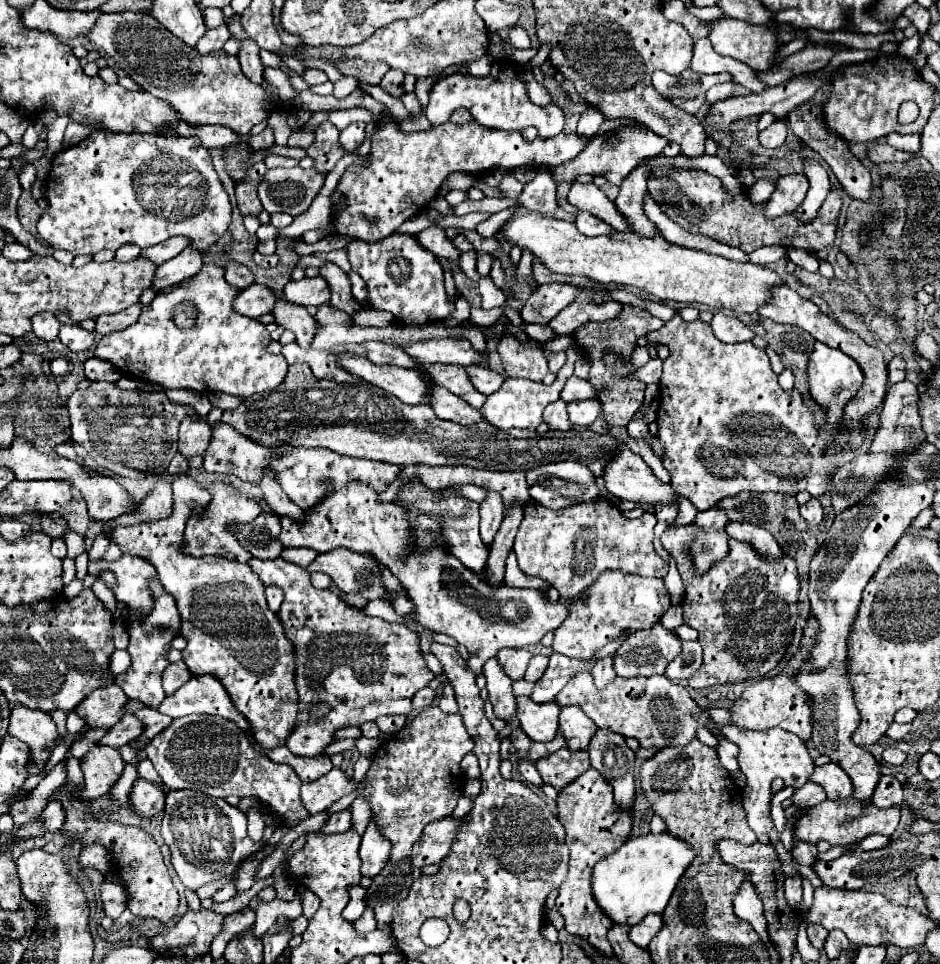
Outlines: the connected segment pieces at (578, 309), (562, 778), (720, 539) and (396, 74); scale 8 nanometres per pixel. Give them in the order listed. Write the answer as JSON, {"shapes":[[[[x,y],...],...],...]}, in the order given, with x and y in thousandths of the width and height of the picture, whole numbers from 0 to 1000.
{"shapes":[[[[620,299],[612,311],[612,315],[603,317],[599,324],[595,324],[595,328],[590,328],[584,338],[597,346],[597,349],[610,349],[614,344],[614,340],[618,340],[624,334],[644,334],[650,332],[652,328],[656,328],[663,322],[663,315],[652,311],[650,307],[644,307],[641,313],[633,313],[633,299]]],[[[599,774],[597,778],[580,786],[573,786],[571,799],[580,813],[586,813],[590,820],[597,820],[605,811],[610,811],[616,803],[627,799],[627,782],[624,778],[605,780],[605,776]]],[[[759,525],[754,529],[748,529],[741,533],[739,544],[744,548],[750,548],[750,552],[744,552],[744,560],[735,564],[737,575],[739,575],[739,589],[748,593],[748,589],[754,589],[761,581],[767,581],[773,575],[773,533],[769,527]]],[[[415,72],[404,85],[405,91],[414,98],[414,100],[427,100],[429,98],[429,84],[431,77],[427,73]]]]}

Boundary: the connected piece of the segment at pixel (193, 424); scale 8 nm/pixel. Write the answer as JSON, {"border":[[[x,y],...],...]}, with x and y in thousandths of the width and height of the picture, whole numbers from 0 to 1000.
{"border":[[[203,432],[203,434],[197,434],[197,438],[193,438],[190,469],[197,475],[201,475],[205,471],[216,471],[222,463],[222,456],[224,456],[224,444],[216,434]]]}

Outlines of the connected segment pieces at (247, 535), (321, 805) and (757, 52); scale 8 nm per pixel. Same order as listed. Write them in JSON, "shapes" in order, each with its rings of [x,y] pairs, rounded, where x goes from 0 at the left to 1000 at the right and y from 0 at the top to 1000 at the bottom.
{"shapes":[[[[280,531],[269,541],[252,544],[250,554],[254,558],[254,564],[276,581],[293,581],[299,577],[303,568],[297,562],[299,554],[297,535],[293,535],[290,531]]],[[[354,797],[350,803],[333,811],[322,811],[320,814],[320,830],[329,844],[337,844],[348,840],[354,832],[359,832],[365,824],[378,820],[380,813],[367,807],[363,797]]],[[[767,19],[767,21],[761,21],[761,23],[754,23],[754,27],[756,27],[754,41],[756,41],[759,52],[763,56],[778,58],[778,60],[799,68],[803,75],[816,75],[816,73],[827,71],[831,66],[829,60],[827,60],[829,37],[818,27],[795,25],[790,21],[778,21],[778,19]]]]}

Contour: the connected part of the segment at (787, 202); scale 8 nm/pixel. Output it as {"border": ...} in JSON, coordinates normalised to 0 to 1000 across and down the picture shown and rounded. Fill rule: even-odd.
{"border":[[[856,180],[829,183],[827,195],[816,212],[818,224],[831,224],[833,220],[844,220],[856,205],[861,197],[861,187]]]}

